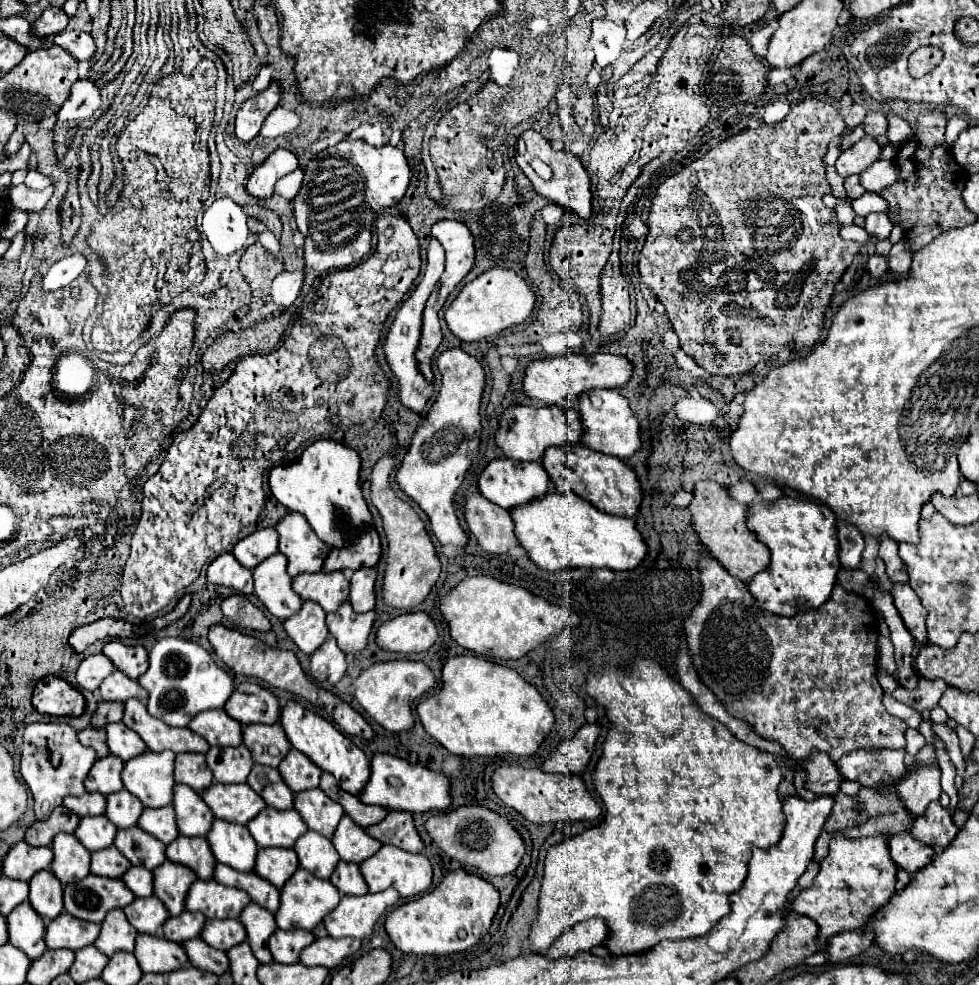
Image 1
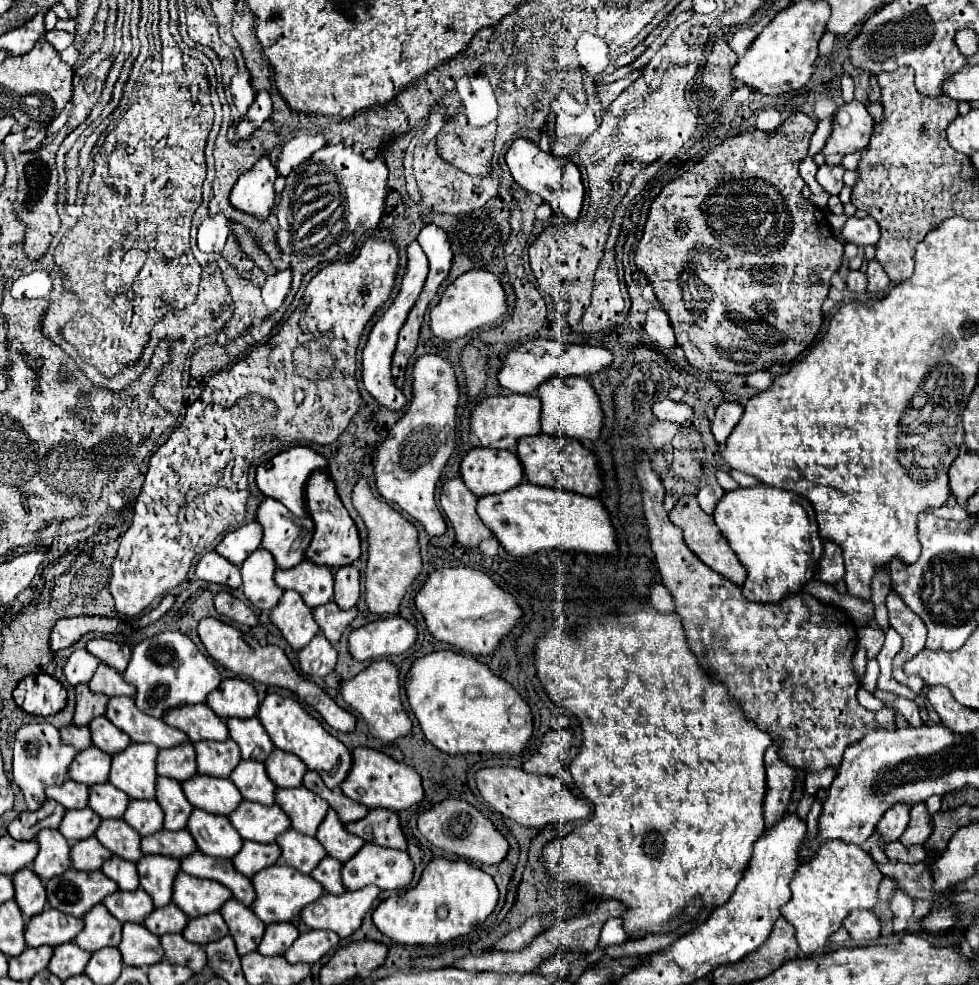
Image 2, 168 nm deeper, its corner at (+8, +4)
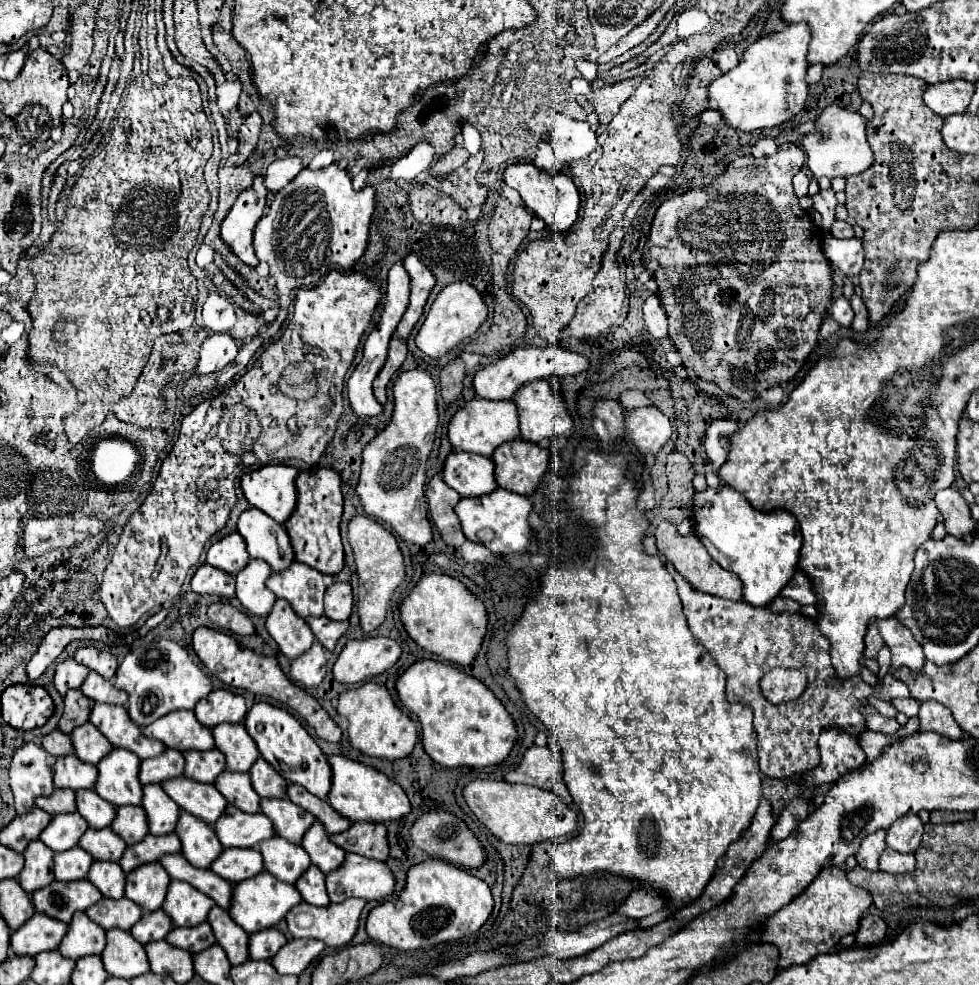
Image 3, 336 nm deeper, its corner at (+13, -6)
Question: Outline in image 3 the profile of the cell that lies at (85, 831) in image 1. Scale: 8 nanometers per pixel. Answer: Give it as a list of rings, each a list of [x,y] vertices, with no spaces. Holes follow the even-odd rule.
[[[78,812],[58,814],[48,824],[46,832],[40,834],[40,840],[54,852],[64,852],[74,848],[86,830],[88,824],[86,820],[82,820],[82,816],[78,816]]]

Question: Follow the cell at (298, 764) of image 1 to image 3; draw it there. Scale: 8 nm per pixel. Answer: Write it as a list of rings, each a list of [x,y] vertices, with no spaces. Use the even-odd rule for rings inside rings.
[[[258,758],[256,764],[250,768],[252,786],[262,798],[284,798],[288,782],[266,764],[266,760]]]

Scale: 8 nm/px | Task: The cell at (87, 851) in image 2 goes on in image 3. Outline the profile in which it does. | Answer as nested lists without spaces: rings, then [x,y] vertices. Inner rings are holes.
[[[74,846],[66,852],[54,854],[54,878],[64,882],[84,880],[92,864],[94,864],[94,858],[84,848]]]

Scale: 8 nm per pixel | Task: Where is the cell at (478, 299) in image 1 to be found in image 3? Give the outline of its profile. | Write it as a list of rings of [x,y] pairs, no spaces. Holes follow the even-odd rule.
[[[454,282],[450,286],[446,286],[434,300],[418,336],[416,336],[416,346],[432,356],[432,358],[440,358],[446,352],[450,352],[454,346],[458,346],[464,338],[472,336],[488,318],[488,306],[482,298],[482,294],[468,282]]]

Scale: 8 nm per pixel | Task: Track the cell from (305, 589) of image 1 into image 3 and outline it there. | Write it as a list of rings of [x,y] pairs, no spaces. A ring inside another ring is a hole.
[[[294,562],[288,570],[272,574],[266,580],[266,586],[278,598],[288,600],[300,618],[324,614],[322,596],[326,586],[322,574],[306,564]]]

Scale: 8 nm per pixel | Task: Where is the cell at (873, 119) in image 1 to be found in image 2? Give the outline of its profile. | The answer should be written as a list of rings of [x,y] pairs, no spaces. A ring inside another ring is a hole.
[[[853,100],[849,104],[839,106],[833,118],[833,130],[821,150],[823,156],[829,154],[855,154],[863,152],[869,144],[871,130],[873,130],[873,118],[869,116],[865,104]]]

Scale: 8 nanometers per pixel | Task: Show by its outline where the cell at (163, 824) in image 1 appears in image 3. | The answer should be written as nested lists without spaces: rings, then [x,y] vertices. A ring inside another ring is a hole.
[[[122,806],[118,808],[118,814],[112,822],[112,830],[124,838],[128,846],[138,844],[148,834],[146,814],[142,812],[142,806]]]

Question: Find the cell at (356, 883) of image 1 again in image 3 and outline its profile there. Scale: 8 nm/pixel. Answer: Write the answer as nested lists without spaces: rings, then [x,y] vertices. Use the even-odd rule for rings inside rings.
[[[314,864],[296,880],[294,886],[302,894],[304,902],[308,902],[312,906],[328,906],[330,904],[330,898],[326,892],[326,874],[322,870],[318,870]]]

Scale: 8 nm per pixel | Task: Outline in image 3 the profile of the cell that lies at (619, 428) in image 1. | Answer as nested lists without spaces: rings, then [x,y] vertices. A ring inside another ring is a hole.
[[[536,380],[532,384],[522,386],[516,396],[512,398],[514,404],[518,406],[518,416],[520,416],[520,432],[522,438],[528,442],[540,442],[544,438],[552,436],[570,436],[574,432],[574,420],[566,408],[566,402],[558,394],[560,386],[552,386],[548,380]]]

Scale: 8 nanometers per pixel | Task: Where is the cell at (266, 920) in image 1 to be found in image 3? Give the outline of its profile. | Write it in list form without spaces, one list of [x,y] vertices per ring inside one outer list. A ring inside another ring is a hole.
[[[214,906],[208,914],[208,922],[214,930],[218,944],[226,950],[232,966],[238,966],[250,958],[250,954],[248,954],[248,932],[242,926],[238,926],[226,910]]]

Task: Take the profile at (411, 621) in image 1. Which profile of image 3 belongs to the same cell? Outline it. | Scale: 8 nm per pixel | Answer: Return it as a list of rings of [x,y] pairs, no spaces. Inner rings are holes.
[[[386,636],[364,640],[348,640],[342,648],[332,672],[338,682],[364,682],[392,668],[402,654],[402,646]]]

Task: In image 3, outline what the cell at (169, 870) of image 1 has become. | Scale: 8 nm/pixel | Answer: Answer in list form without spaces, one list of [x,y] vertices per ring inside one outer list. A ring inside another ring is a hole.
[[[160,862],[142,864],[126,876],[126,898],[134,900],[144,912],[158,910],[170,884],[168,872]]]

